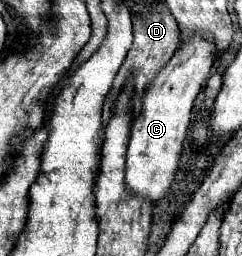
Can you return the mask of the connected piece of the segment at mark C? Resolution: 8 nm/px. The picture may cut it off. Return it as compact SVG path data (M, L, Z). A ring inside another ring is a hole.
M193 36L189 40L183 40L175 50L173 58L165 64L165 68L161 68L161 72L157 72L149 88L145 88L143 108L141 114L133 120L129 148L127 148L125 182L131 192L149 196L151 202L157 202L171 188L171 182L177 174L183 142L189 130L191 108L205 78L209 76L215 56L217 56L217 46L213 40L203 36Z

